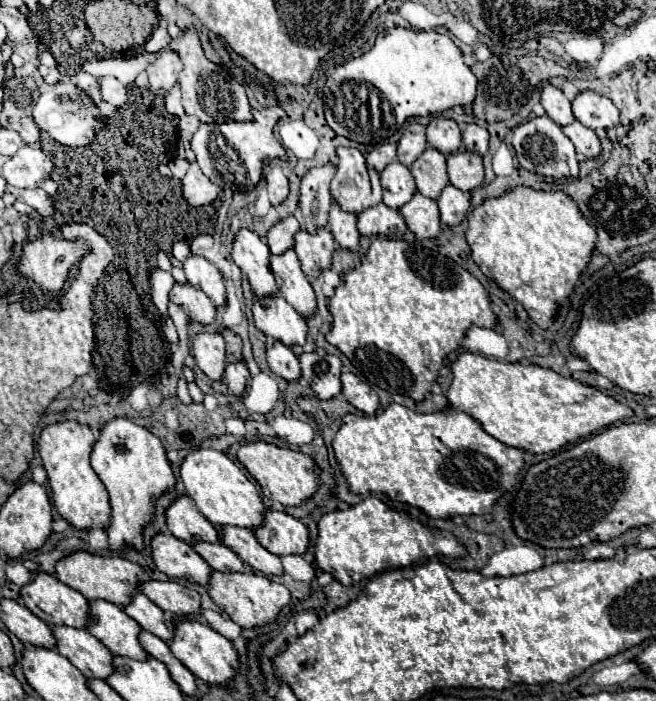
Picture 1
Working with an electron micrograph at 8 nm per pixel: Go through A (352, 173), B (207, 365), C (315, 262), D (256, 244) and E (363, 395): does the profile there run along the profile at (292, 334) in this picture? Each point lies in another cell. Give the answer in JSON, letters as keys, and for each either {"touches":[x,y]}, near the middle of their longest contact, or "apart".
{"A":"apart","B":"apart","C":"apart","D":{"touches":[266,294]},"E":"apart"}

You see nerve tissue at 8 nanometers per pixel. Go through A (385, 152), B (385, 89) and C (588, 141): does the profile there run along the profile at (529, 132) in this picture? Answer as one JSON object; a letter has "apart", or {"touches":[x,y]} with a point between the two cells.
{"A":"apart","B":"apart","C":{"touches":[570,140]}}

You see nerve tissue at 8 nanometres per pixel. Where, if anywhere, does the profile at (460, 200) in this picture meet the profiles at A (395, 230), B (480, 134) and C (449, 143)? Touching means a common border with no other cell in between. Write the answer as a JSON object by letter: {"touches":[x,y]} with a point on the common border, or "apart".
{"A":"apart","B":"apart","C":"apart"}

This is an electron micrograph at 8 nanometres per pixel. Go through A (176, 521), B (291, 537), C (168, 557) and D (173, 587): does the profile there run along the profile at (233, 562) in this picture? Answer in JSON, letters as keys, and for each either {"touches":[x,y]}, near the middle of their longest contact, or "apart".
{"A":{"touches":[205,541]},"B":"apart","C":{"touches":[201,556]},"D":"apart"}

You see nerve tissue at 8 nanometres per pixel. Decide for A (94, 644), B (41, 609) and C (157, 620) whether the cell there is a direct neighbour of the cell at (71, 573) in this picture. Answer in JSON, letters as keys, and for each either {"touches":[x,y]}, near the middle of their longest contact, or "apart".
{"A":"apart","B":{"touches":[71,587]},"C":{"touches":[131,598]}}

